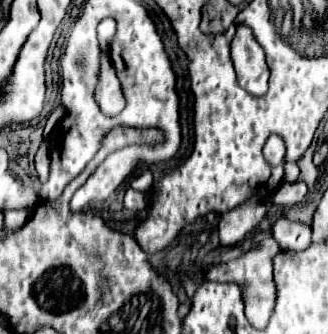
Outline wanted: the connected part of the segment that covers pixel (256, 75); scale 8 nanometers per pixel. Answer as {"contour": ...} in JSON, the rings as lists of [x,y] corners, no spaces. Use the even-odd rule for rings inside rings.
{"contour":[[[238,24],[230,44],[230,52],[232,52],[238,84],[254,96],[264,96],[268,92],[270,70],[264,58],[264,50],[256,42],[250,26]]]}

